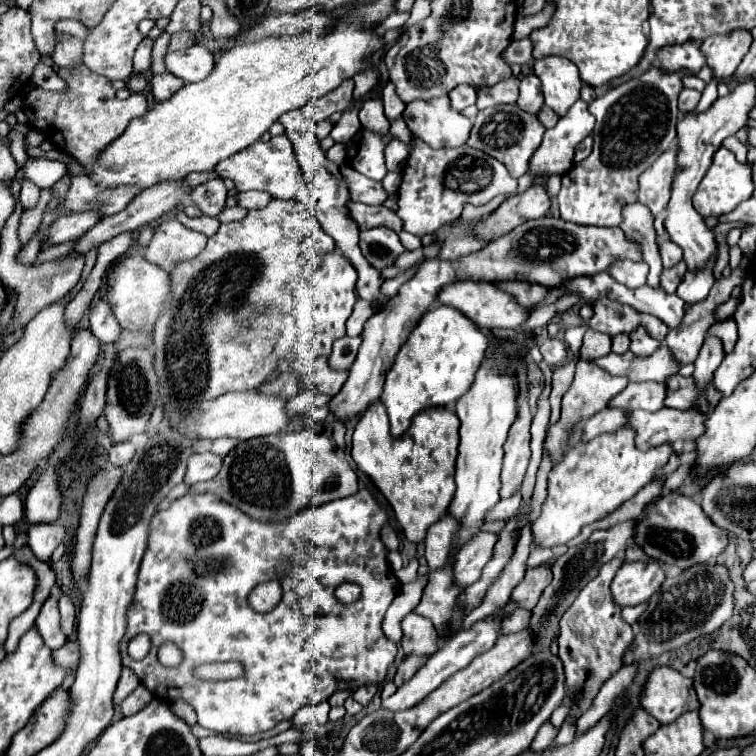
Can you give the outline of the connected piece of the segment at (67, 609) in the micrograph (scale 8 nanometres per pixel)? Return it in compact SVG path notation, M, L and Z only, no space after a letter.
M65 595L59 597L59 613L61 613L61 631L65 635L71 635L73 627L75 627L75 607L71 605L69 597L65 597Z

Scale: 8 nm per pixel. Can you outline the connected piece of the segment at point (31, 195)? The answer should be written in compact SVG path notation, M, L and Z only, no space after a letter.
M23 181L23 183L21 183L19 201L21 201L23 209L35 207L35 203L39 201L39 187L37 187L37 185L31 185L31 181Z

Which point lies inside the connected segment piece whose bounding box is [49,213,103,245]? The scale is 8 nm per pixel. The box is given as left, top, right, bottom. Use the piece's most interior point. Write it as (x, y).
(72, 226)

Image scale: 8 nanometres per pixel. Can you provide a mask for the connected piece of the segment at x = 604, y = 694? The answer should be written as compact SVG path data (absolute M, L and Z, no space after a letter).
M629 665L629 667L621 667L597 693L593 705L589 707L587 713L583 713L577 721L577 731L575 731L575 737L583 735L589 727L593 727L605 713L611 711L615 699L619 697L619 693L623 693L623 689L633 681L635 677L635 665Z

